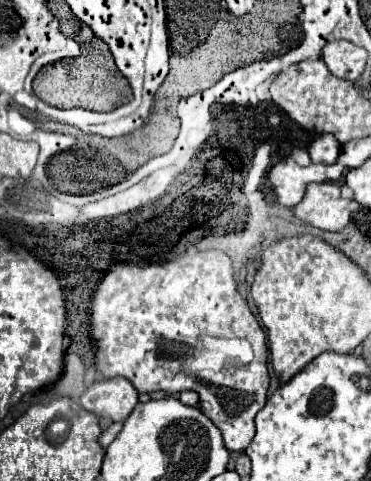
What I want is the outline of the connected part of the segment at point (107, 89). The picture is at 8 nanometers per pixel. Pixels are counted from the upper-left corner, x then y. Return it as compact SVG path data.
M74 58L68 64L68 70L40 70L34 78L34 92L40 100L56 108L88 108L94 112L114 110L118 106L118 90L124 84L124 76L114 64L114 58L108 58L108 74L104 66L96 66L96 58Z

